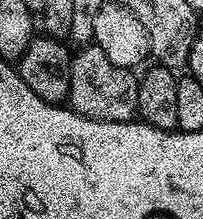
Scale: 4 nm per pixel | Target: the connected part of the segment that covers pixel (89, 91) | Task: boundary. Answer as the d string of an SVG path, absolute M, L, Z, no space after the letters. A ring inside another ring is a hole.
M97 45L81 46L72 55L70 65L70 93L66 100L82 117L94 121L130 123L137 118L138 85L140 80L133 68L120 68L110 61L103 49Z

